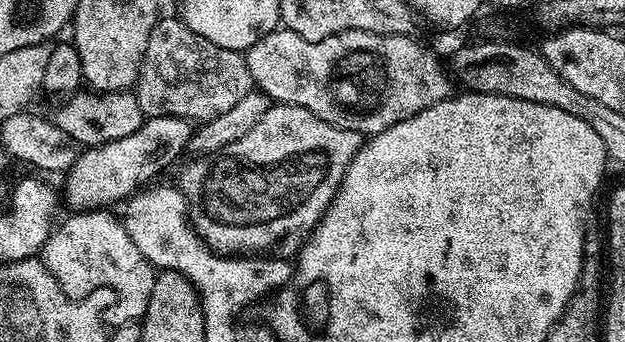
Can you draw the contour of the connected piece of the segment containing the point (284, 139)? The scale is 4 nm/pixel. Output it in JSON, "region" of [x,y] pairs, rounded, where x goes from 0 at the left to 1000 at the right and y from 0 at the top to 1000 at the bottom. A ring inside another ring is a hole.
{"region":[[[438,301],[376,415],[347,444],[331,444],[309,462],[290,503],[286,547],[302,594],[302,643],[322,702],[341,737],[357,749],[411,743],[430,731],[435,713],[480,667],[498,673],[514,652],[514,629],[526,608],[552,518],[558,477],[578,436],[579,389],[539,374],[530,357],[510,345],[498,322],[470,304]]]}

